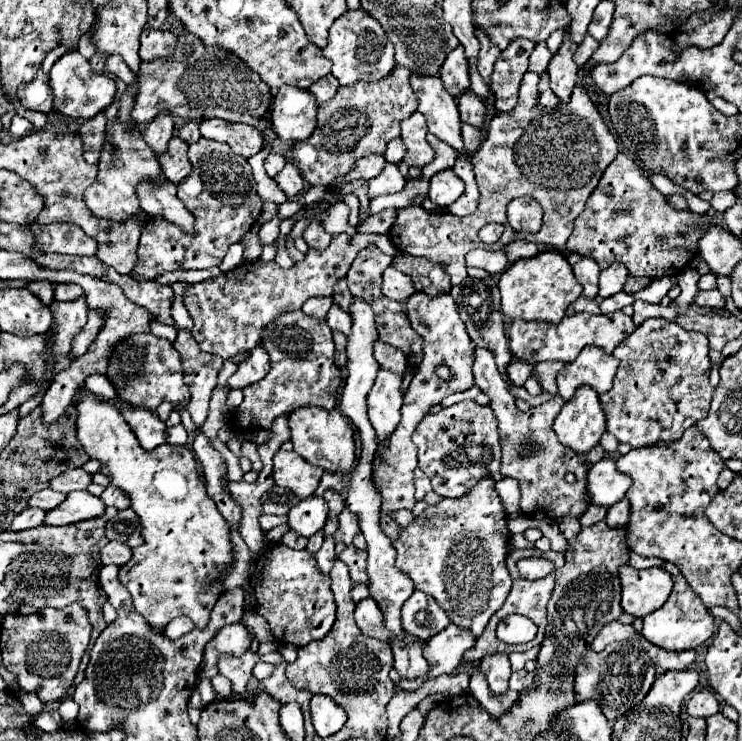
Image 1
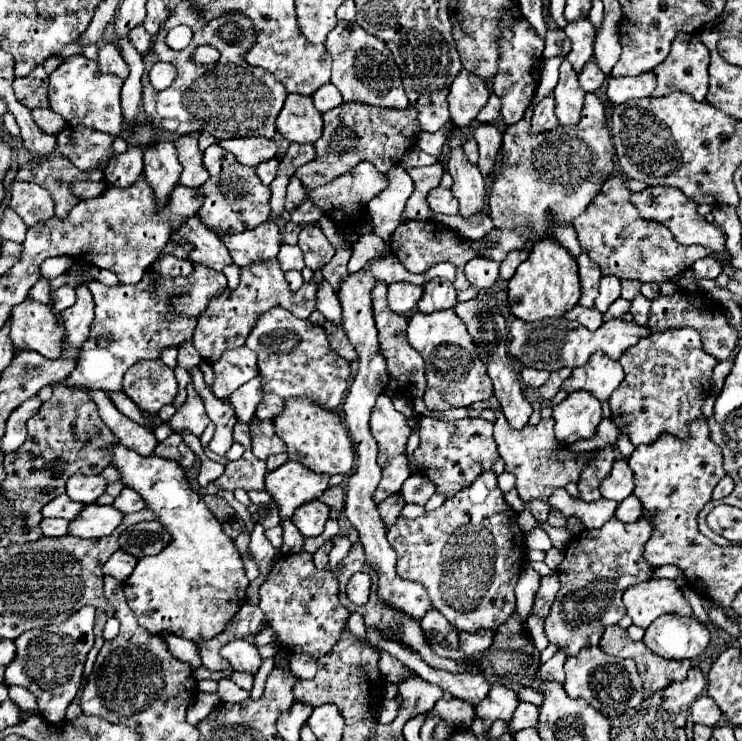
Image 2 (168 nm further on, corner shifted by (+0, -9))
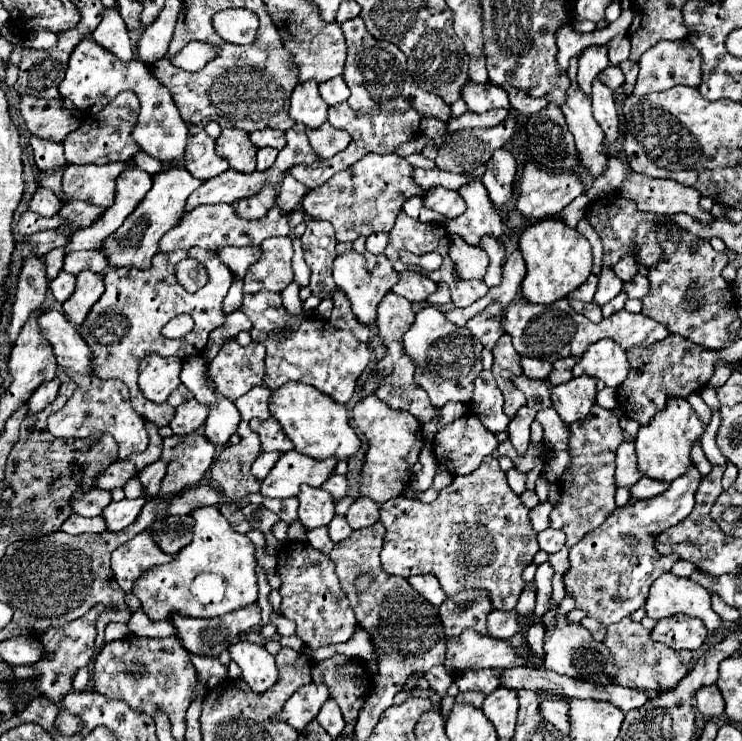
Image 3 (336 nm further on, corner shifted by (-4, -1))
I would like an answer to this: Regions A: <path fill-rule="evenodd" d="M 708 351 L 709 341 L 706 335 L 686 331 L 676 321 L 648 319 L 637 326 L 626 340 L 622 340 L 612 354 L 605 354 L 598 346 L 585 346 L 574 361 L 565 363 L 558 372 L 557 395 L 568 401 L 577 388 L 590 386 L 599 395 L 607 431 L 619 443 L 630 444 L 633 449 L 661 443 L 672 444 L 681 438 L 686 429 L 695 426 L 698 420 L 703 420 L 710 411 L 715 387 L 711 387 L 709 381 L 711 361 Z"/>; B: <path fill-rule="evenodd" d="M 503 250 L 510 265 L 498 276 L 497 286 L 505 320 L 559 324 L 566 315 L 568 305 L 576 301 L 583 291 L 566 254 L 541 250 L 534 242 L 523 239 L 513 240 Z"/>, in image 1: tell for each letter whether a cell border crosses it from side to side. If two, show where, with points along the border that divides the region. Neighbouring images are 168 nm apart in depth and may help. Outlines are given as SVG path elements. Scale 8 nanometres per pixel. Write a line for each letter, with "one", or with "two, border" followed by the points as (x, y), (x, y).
A: two, border (612, 353), (618, 360), (615, 376), (611, 386), (599, 395)
B: two, border (541, 250), (536, 255), (517, 259), (510, 264)

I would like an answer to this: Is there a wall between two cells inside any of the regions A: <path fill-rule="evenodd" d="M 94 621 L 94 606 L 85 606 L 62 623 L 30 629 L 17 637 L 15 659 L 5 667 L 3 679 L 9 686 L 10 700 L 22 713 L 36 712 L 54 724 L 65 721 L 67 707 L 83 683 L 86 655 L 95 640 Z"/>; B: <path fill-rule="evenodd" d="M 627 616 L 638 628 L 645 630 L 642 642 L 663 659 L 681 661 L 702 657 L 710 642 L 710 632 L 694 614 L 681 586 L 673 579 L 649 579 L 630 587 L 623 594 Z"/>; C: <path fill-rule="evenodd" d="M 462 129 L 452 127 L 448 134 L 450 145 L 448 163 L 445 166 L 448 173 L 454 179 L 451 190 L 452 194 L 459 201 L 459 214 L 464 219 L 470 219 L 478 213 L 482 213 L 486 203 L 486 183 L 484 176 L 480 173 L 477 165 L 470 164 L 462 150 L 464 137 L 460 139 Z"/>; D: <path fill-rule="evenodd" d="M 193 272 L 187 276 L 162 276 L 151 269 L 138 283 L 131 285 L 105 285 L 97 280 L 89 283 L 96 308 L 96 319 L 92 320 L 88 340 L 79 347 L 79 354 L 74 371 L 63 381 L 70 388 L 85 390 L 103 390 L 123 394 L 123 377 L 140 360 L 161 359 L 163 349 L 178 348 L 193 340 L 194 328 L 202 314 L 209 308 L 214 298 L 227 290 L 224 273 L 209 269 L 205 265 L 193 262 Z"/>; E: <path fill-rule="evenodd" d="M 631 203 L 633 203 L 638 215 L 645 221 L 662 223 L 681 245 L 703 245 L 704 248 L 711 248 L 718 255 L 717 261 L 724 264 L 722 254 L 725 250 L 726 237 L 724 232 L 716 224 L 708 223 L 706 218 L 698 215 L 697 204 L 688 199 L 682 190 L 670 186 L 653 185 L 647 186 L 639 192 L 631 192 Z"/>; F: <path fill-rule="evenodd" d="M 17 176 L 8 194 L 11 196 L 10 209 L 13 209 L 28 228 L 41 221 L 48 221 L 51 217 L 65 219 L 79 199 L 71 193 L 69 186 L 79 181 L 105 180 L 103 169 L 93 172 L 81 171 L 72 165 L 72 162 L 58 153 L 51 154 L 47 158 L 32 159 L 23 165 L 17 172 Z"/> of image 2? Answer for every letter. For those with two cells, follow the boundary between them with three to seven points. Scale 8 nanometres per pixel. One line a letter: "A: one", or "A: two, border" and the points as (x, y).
A: two, border (9, 686), (21, 685), (24, 687), (35, 699), (41, 714)
B: two, border (696, 618), (673, 613), (661, 614), (645, 630)
C: one
D: one
E: one
F: two, border (15, 181), (30, 181), (43, 186), (53, 201), (55, 215)

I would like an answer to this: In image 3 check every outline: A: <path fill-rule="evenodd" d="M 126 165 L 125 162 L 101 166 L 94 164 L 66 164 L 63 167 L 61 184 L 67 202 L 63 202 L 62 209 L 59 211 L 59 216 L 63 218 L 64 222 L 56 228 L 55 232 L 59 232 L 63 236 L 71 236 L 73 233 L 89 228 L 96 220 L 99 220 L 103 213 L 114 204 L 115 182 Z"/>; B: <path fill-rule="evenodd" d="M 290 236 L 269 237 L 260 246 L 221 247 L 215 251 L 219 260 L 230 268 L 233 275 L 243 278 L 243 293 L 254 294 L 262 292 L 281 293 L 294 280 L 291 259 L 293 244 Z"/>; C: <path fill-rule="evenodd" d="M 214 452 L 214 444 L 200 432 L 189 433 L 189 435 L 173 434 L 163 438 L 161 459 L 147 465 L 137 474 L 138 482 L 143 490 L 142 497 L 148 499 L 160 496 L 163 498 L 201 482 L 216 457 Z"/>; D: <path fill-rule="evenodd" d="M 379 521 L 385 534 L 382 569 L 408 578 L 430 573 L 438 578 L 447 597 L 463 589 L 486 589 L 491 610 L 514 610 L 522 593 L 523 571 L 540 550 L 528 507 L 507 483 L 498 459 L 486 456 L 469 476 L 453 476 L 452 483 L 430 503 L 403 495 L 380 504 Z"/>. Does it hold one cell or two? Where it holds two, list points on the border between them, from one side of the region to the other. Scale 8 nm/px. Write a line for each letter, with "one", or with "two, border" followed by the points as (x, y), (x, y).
A: two, border (67, 202), (70, 200), (82, 200), (103, 206), (106, 209)
B: two, border (260, 246), (257, 259), (245, 271), (243, 277)
C: two, border (161, 458), (166, 467), (160, 481), (159, 495)
D: one

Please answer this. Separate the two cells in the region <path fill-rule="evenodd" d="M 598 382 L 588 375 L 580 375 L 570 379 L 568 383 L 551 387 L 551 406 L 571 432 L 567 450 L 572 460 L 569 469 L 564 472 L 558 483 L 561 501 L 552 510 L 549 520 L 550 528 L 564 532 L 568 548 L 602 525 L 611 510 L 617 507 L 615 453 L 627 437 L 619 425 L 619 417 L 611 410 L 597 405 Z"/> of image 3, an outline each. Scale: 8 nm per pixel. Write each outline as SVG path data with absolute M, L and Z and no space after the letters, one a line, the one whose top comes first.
M580 375L551 387L551 406L558 412L567 426L586 420L596 405L597 384L599 381L588 375Z
M597 404L586 420L569 425L569 429L571 436L567 450L572 458L571 465L558 483L561 501L552 510L549 520L550 528L564 532L567 537L565 544L571 548L602 525L611 510L616 509L615 453L627 437L619 425L619 417Z

